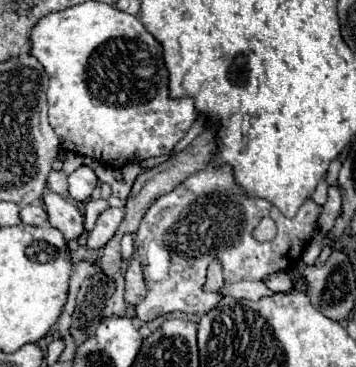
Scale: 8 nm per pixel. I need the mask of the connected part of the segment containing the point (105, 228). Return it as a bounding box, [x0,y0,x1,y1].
[88,208,124,248]

